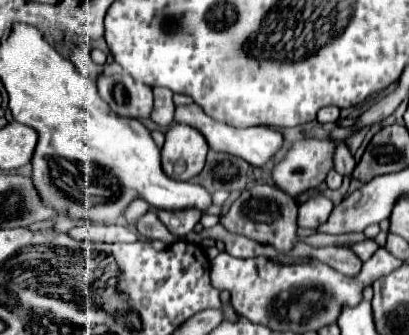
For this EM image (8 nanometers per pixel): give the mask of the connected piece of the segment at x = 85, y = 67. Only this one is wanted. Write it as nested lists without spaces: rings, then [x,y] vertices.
[[[82,42],[82,44],[74,46],[72,48],[72,62],[74,62],[74,66],[78,68],[78,72],[82,76],[88,76],[88,78],[92,78],[96,82],[98,76],[102,74],[102,70],[104,70],[104,66],[98,66],[98,64],[92,62],[90,48],[92,48],[90,42]]]

